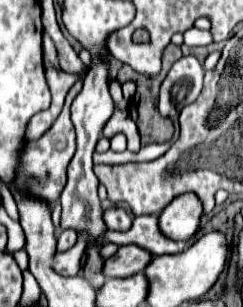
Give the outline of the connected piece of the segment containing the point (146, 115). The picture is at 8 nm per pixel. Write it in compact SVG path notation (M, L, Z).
M123 65L119 69L117 79L121 83L125 83L129 79L139 81L137 83L139 87L137 87L135 97L131 99L129 111L133 111L133 105L135 105L135 113L137 113L135 115L135 123L137 123L137 129L139 129L139 135L141 135L141 145L165 143L165 141L171 141L171 137L173 137L173 123L171 123L171 119L161 117L159 111L157 111L159 85L165 79L165 73L167 73L167 69L163 67L159 75L143 79L129 65Z

